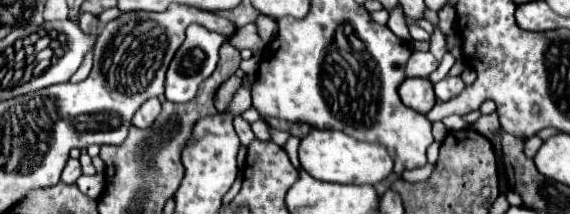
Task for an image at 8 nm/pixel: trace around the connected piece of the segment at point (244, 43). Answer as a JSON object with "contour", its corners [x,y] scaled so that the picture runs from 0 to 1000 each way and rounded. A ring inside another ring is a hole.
{"contour":[[[435,107],[428,126],[421,126],[411,173],[404,182],[404,201],[411,201],[418,229],[442,229],[446,248],[453,248],[460,229],[460,201],[456,201],[456,173],[449,154],[449,117],[446,107]]]}

